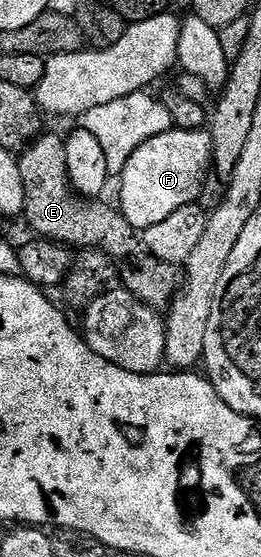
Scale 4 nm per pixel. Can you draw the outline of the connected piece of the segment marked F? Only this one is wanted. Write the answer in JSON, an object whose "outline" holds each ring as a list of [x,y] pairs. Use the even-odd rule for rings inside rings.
{"outline":[[[173,127],[169,133],[142,143],[142,147],[130,155],[118,178],[118,208],[137,231],[154,227],[154,223],[162,223],[162,219],[174,215],[178,207],[186,207],[199,198],[196,196],[204,185],[204,172],[209,172],[211,164],[212,136],[207,131]]]}

